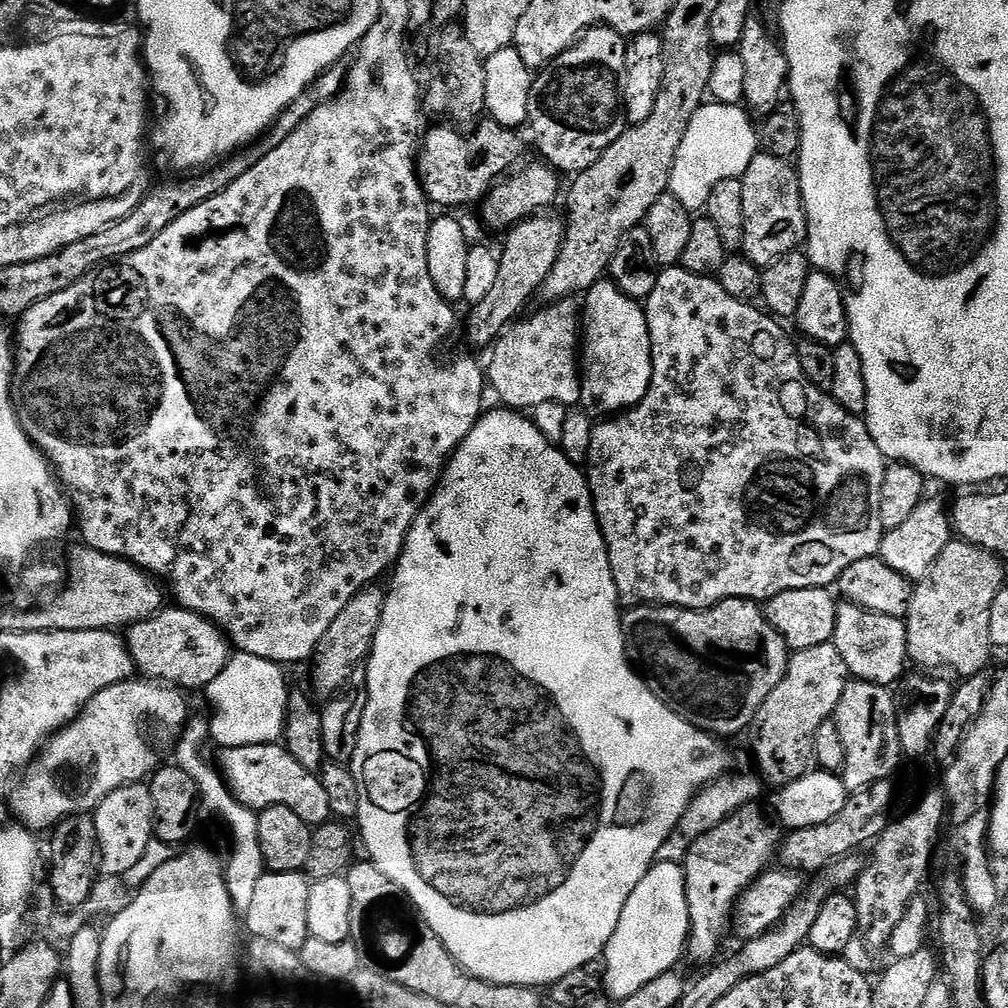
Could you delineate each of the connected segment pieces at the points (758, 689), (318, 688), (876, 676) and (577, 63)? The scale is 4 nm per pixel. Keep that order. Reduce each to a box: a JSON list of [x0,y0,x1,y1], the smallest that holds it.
[[620,600,790,738],[310,586,385,698],[832,603,908,686],[527,28,628,173]]

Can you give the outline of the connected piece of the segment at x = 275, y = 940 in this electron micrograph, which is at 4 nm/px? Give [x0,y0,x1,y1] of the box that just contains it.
[242,871,310,949]

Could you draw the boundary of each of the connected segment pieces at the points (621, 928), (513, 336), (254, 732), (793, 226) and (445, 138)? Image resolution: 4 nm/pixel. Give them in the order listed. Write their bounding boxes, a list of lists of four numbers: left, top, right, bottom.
[[606,863,688,1002],[486,299,582,410],[206,651,290,749],[742,151,808,266],[418,118,521,210]]

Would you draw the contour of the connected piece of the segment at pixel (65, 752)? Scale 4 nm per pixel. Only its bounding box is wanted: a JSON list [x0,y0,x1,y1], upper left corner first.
[6,678,190,834]

